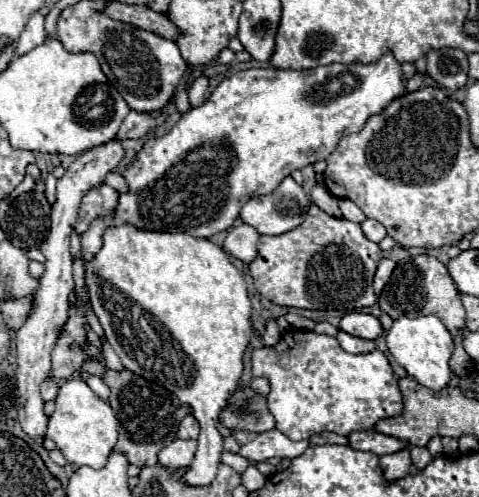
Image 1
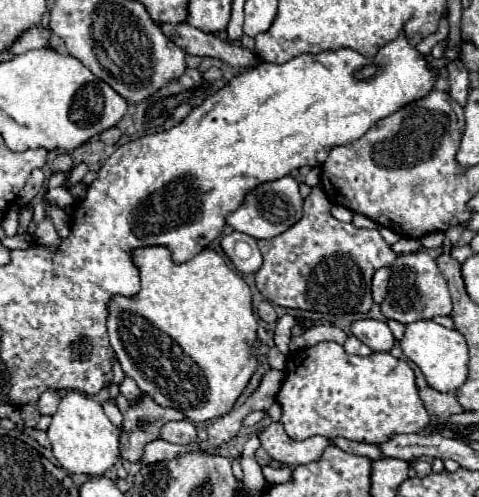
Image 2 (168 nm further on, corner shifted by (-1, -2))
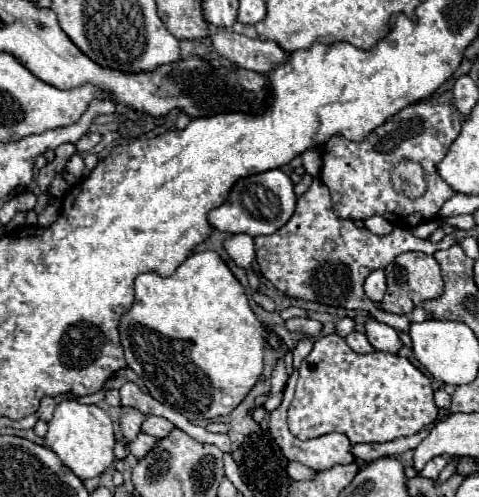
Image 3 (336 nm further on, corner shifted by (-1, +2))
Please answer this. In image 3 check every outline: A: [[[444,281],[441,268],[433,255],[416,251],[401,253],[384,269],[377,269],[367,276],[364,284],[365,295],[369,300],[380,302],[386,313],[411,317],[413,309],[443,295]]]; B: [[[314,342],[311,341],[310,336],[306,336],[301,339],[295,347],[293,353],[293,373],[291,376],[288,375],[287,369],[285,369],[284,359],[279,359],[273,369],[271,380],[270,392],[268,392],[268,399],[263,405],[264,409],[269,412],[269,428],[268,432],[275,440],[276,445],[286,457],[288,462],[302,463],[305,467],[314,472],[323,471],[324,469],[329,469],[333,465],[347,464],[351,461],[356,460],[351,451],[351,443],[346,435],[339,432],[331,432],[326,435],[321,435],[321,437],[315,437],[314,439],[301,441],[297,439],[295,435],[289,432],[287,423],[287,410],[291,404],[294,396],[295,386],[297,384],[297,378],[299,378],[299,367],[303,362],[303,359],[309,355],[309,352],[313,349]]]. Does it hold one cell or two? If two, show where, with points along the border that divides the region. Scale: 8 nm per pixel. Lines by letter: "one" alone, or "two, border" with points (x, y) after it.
A: two, border (384, 270), (386, 290), (379, 301)
B: two, border (290, 376), (283, 387), (280, 402), (269, 412)

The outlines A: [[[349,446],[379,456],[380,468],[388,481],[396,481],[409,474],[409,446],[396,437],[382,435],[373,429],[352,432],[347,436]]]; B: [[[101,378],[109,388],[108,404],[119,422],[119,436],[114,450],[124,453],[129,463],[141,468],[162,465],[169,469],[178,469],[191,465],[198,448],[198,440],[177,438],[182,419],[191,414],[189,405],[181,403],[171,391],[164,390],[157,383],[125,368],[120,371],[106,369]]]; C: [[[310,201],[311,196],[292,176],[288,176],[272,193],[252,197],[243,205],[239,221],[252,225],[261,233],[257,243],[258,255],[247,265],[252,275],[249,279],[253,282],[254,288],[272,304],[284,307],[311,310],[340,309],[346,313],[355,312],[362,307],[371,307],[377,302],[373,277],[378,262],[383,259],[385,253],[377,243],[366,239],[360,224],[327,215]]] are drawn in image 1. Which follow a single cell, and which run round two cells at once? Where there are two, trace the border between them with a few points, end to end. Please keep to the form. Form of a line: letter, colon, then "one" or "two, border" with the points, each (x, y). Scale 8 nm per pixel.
A: two, border (406, 446), (393, 452), (380, 457)
B: two, border (176, 439), (172, 440), (157, 455), (157, 462), (159, 464)
C: two, border (310, 203), (306, 215), (299, 225), (276, 235), (261, 234)

